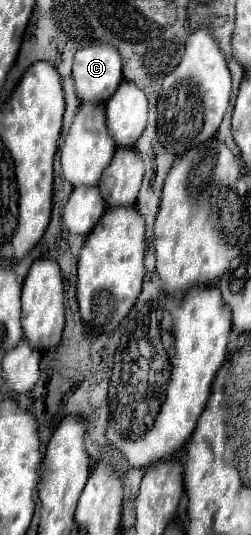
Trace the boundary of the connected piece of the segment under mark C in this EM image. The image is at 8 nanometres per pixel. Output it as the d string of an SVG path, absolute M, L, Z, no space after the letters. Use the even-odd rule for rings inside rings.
M109 43L79 49L73 61L73 79L81 101L107 103L123 81L117 49Z

